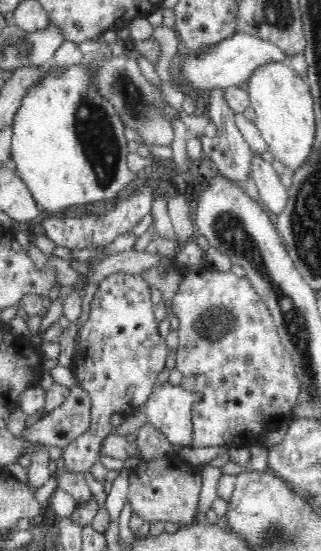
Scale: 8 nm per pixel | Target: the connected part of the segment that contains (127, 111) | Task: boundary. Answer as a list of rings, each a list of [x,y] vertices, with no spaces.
[[[126,48],[121,56],[112,58],[100,58],[98,61],[99,92],[119,112],[124,125],[136,129],[142,137],[141,143],[148,147],[153,145],[164,145],[168,147],[174,141],[174,132],[172,132],[172,121],[179,118],[179,113],[164,101],[164,96],[161,94],[160,87],[156,88],[142,76],[140,67],[135,57],[131,53],[127,53]]]

